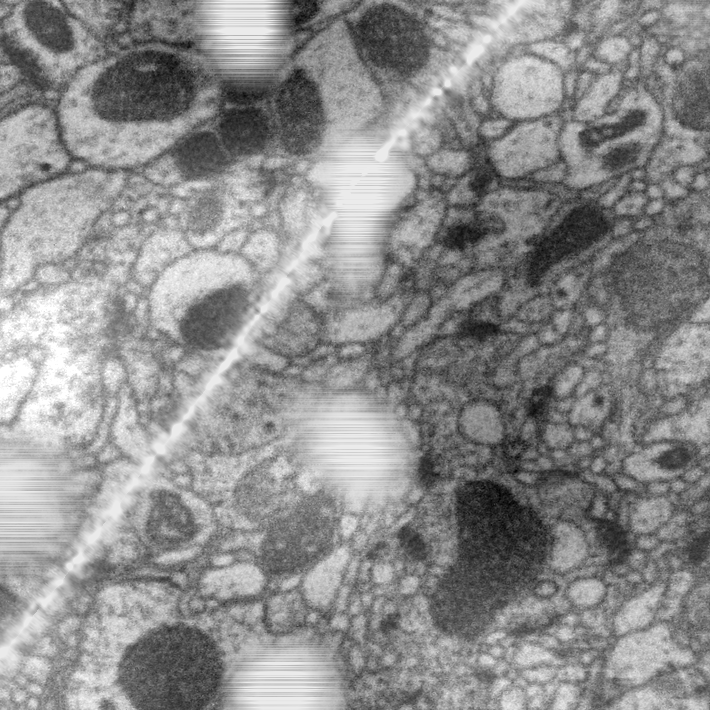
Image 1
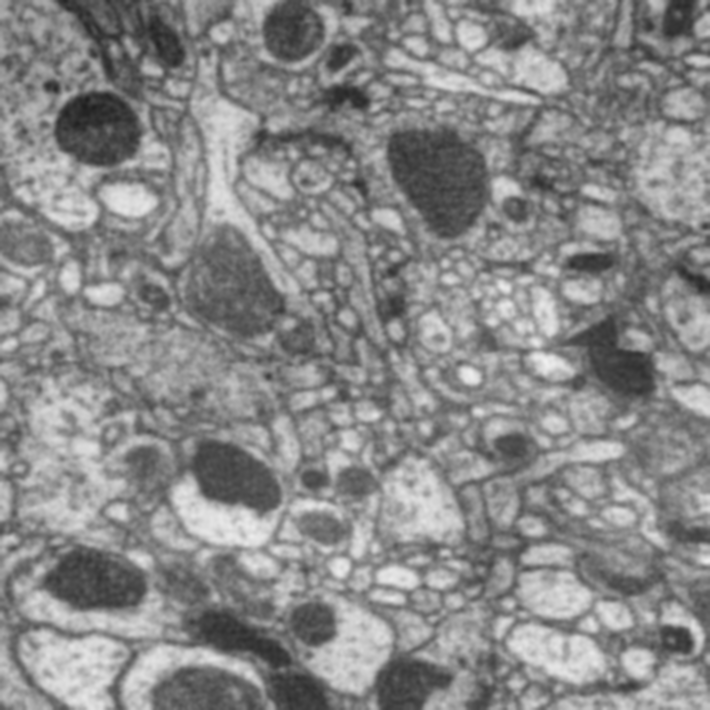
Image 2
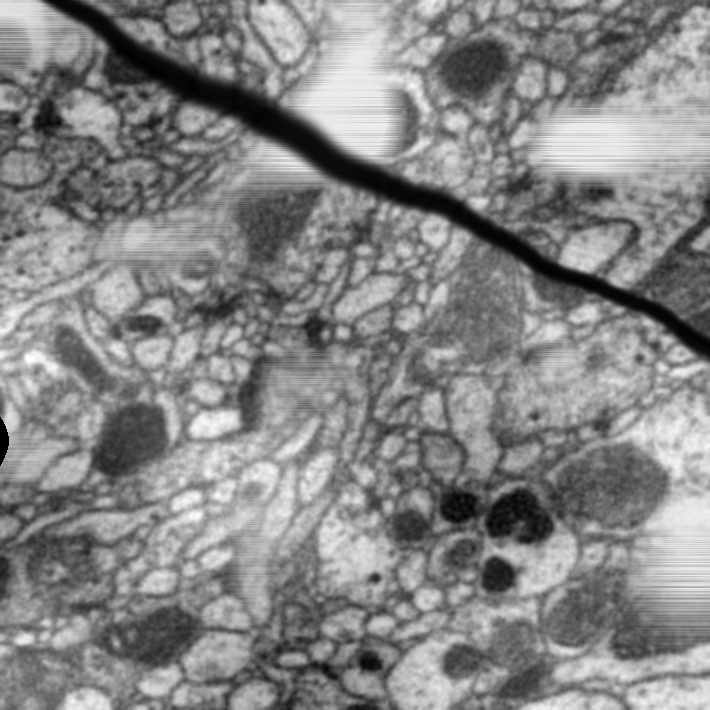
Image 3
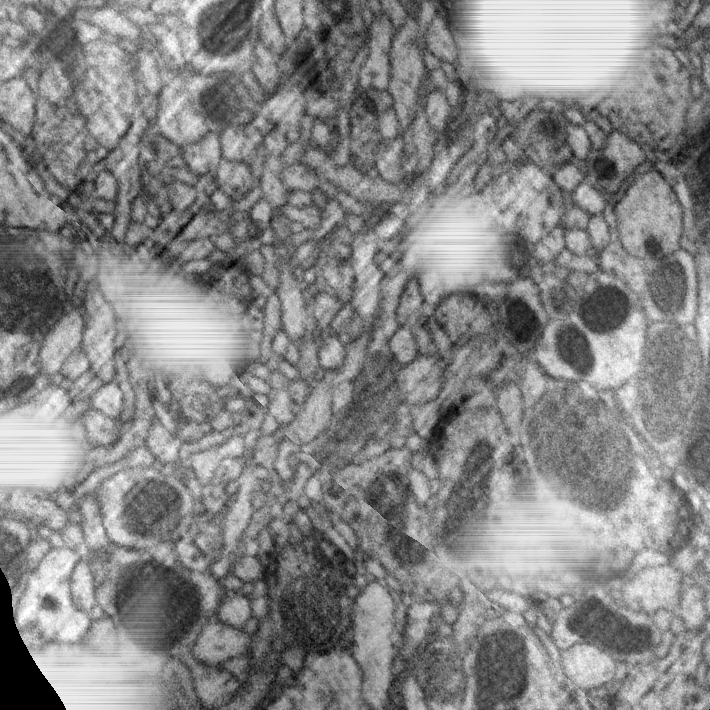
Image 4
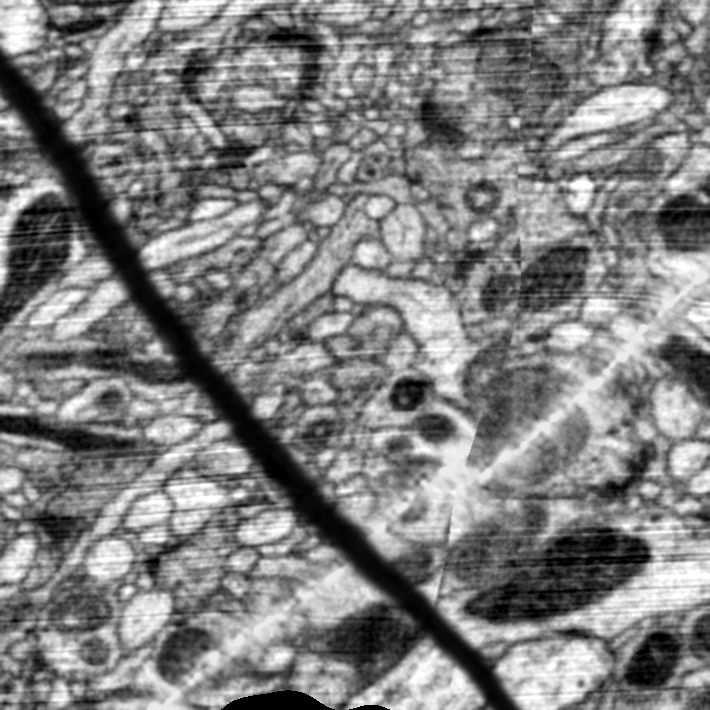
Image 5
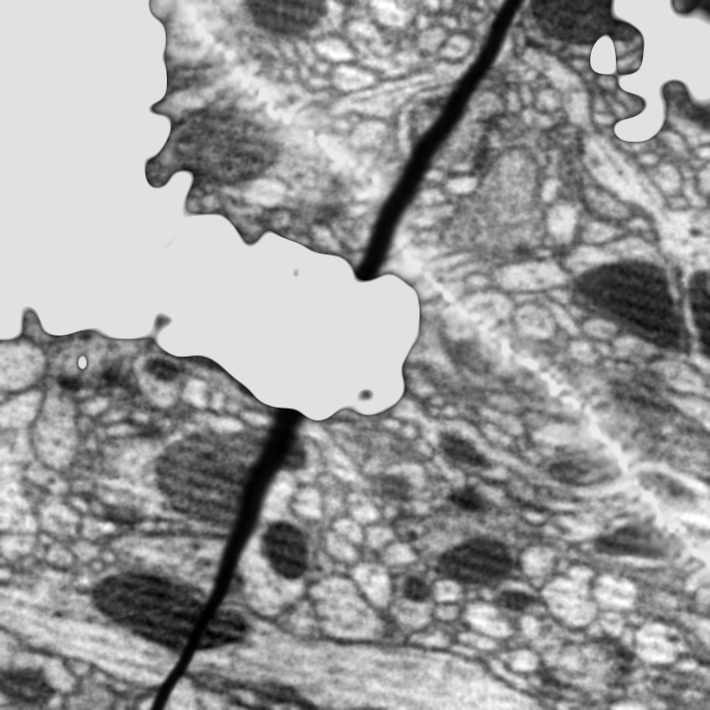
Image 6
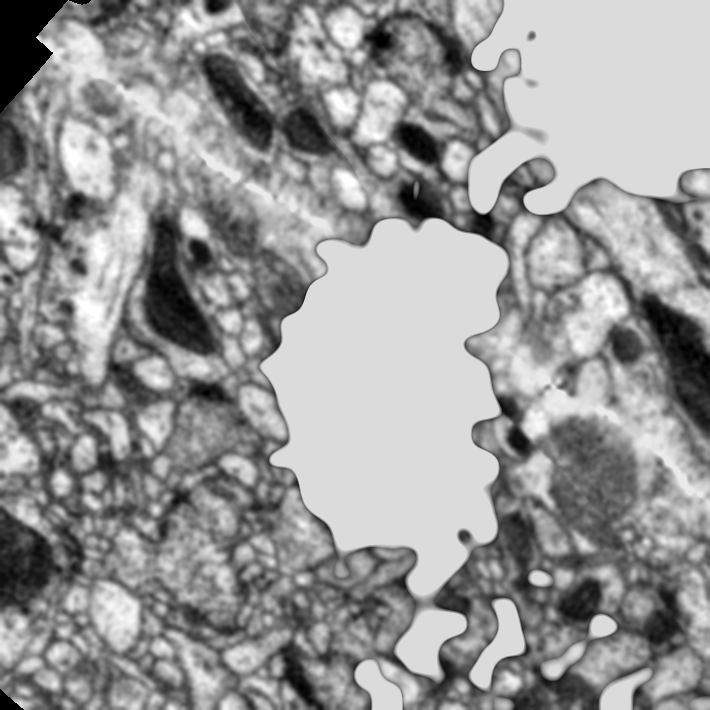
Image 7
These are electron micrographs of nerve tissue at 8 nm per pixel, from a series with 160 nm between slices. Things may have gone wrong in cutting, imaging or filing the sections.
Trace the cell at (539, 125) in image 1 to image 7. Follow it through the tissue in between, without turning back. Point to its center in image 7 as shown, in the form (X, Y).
(384, 102)

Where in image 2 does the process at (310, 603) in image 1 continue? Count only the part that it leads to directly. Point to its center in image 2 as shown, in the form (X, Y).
(311, 244)

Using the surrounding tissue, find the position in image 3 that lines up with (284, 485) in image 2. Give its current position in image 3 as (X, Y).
(481, 517)

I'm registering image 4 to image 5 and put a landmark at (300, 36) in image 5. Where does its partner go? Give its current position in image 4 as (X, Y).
(187, 429)

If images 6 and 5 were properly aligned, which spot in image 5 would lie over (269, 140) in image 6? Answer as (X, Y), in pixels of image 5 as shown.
(480, 56)

